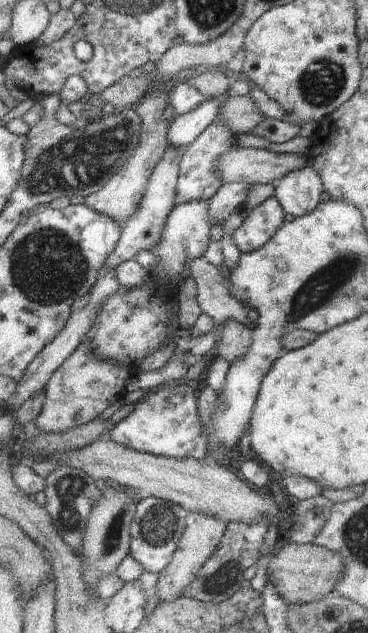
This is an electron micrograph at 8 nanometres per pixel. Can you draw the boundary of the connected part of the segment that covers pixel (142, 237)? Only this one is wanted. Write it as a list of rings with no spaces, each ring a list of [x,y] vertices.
[[[175,147],[164,154],[163,160],[156,168],[152,176],[152,182],[148,186],[148,193],[140,206],[140,212],[127,222],[120,244],[113,256],[107,261],[105,268],[117,270],[120,263],[135,259],[141,251],[151,251],[155,248],[163,236],[165,227],[168,225],[171,213],[177,208],[176,190],[180,179],[182,160],[186,150]]]

